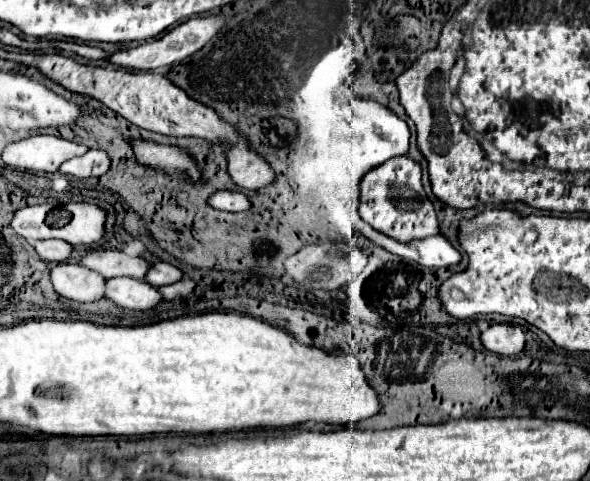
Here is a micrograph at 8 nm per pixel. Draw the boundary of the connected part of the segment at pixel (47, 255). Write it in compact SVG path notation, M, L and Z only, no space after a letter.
M37 240L33 242L33 250L47 262L63 262L71 256L73 246L63 240Z

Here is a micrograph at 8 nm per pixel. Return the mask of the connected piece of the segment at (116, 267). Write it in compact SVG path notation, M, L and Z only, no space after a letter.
M91 250L79 260L79 264L99 272L107 280L117 276L143 278L149 268L149 264L143 258L133 258L119 250Z

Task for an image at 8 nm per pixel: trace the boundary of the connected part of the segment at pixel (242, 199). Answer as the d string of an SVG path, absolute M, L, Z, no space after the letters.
M217 190L207 198L207 204L211 204L217 210L227 210L227 212L241 212L249 210L251 202L245 194L241 192L231 192L231 190Z

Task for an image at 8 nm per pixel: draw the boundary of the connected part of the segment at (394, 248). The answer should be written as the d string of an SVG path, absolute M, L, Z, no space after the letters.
M441 234L411 242L397 242L391 238L391 252L427 268L449 268L461 260L461 254Z

